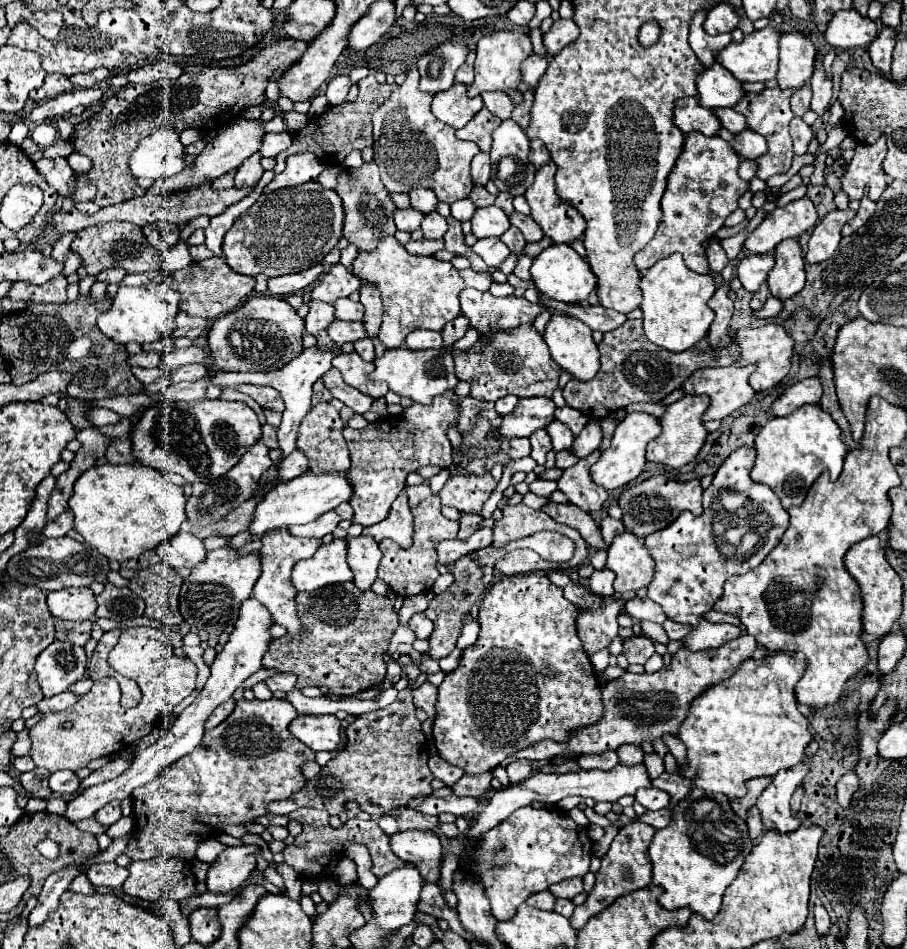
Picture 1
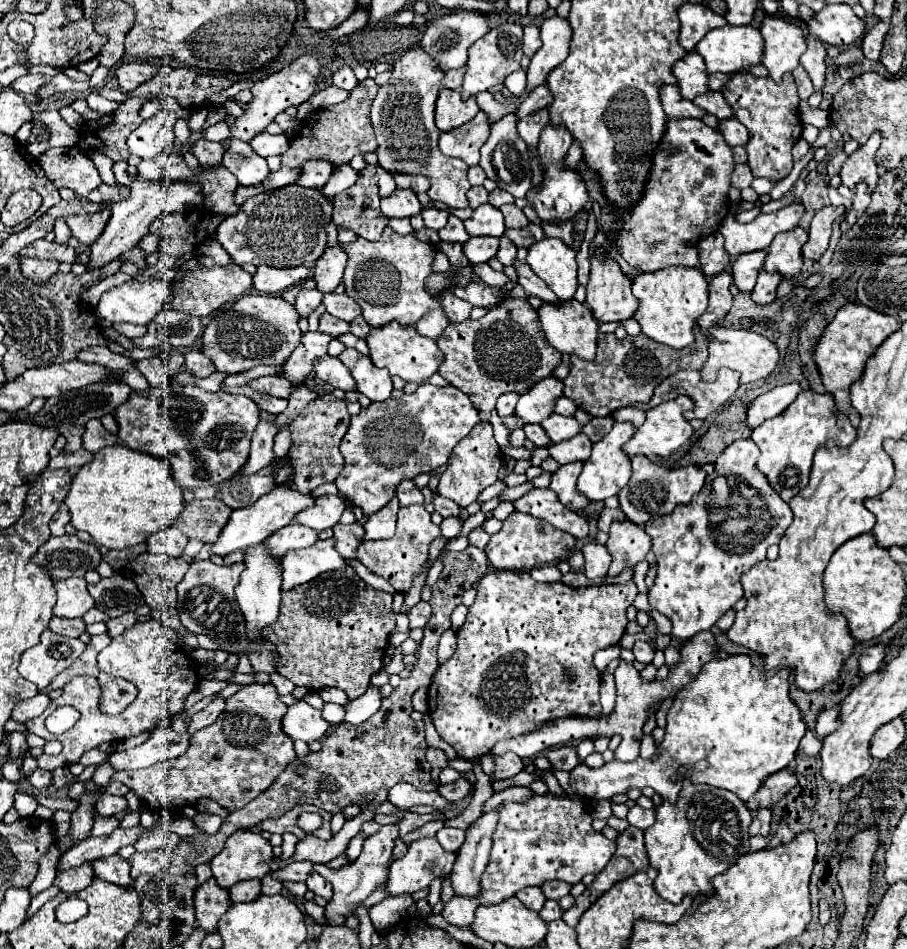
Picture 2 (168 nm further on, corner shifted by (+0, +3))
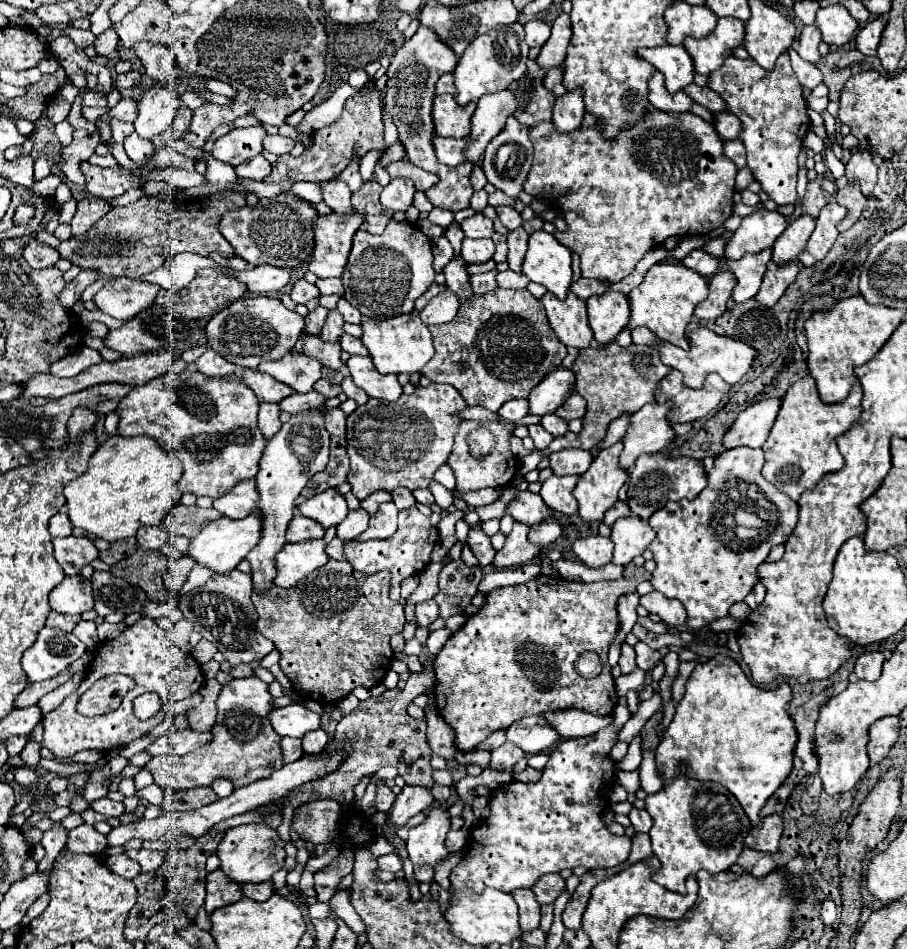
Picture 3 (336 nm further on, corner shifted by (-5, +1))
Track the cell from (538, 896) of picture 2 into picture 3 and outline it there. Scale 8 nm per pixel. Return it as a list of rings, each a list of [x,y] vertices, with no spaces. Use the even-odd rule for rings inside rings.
[[[513,890],[511,896],[519,906],[519,926],[521,930],[535,930],[539,928],[539,904],[531,890]]]

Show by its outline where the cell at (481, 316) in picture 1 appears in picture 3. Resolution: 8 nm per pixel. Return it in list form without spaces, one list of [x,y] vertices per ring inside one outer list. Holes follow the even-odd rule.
[[[497,270],[471,276],[471,288],[473,288],[473,292],[475,292],[475,294],[487,294],[487,292],[495,290],[495,288],[497,288],[495,274],[497,274]]]

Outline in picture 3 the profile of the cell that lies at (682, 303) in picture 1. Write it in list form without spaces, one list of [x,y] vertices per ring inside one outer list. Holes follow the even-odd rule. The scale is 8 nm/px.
[[[655,264],[647,270],[643,282],[629,292],[629,306],[631,306],[631,320],[629,328],[647,326],[665,342],[671,342],[683,350],[689,348],[685,328],[691,322],[695,306],[707,296],[707,282],[703,276],[687,270],[683,264]]]

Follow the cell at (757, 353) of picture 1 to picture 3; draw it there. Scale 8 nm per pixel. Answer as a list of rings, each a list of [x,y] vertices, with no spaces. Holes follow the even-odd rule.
[[[641,326],[641,328],[633,328],[631,330],[631,338],[633,344],[643,344],[643,346],[655,346],[659,350],[661,362],[665,366],[671,366],[675,370],[679,370],[683,374],[683,384],[691,386],[691,388],[699,388],[703,386],[703,378],[711,372],[719,374],[727,384],[735,384],[739,382],[753,366],[755,362],[755,350],[751,350],[751,346],[743,344],[743,342],[735,342],[733,338],[727,336],[717,336],[715,332],[711,332],[709,328],[697,328],[693,332],[689,332],[689,346],[691,350],[681,350],[669,342],[659,340],[649,328]]]

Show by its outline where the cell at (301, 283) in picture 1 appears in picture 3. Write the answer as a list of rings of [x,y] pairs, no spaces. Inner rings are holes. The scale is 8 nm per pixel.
[[[255,266],[245,272],[237,272],[235,278],[247,286],[253,294],[279,296],[291,280],[291,270],[277,266]]]

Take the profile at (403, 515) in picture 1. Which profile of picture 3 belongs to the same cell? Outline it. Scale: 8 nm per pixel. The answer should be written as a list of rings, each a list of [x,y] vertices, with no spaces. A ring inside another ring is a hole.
[[[393,502],[379,504],[377,512],[369,520],[369,528],[363,534],[359,534],[359,538],[355,538],[355,540],[365,542],[365,540],[373,540],[373,538],[389,538],[397,530],[397,514],[399,514],[399,510]]]

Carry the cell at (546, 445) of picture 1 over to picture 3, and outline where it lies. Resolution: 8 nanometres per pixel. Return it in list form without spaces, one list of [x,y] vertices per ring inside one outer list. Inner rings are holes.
[[[537,424],[537,426],[527,426],[527,428],[529,428],[529,436],[531,436],[533,442],[535,442],[535,448],[543,450],[543,448],[547,448],[547,446],[551,444],[553,436],[551,436],[541,424]]]

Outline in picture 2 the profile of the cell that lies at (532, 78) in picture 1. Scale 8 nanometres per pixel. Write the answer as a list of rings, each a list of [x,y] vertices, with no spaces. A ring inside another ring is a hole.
[[[526,26],[524,28],[524,54],[528,58],[532,58],[538,50],[540,50],[542,42],[540,42],[540,32],[536,26]]]

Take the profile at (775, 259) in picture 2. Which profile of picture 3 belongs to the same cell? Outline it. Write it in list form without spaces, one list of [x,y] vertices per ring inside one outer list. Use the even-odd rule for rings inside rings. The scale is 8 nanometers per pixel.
[[[801,214],[795,220],[791,220],[789,226],[783,230],[783,234],[775,240],[773,262],[783,264],[795,260],[803,250],[803,244],[807,244],[813,228],[815,228],[815,218],[809,214]]]

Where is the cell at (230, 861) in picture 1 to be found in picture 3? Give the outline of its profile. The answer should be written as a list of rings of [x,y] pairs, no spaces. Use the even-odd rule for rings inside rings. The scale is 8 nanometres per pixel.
[[[257,822],[257,824],[243,824],[239,828],[231,828],[223,834],[219,848],[217,848],[217,856],[221,860],[221,870],[233,878],[239,884],[247,884],[247,882],[265,882],[267,878],[271,878],[277,870],[283,868],[285,862],[285,842],[281,840],[281,836],[277,834],[275,828],[271,828],[265,822]]]

